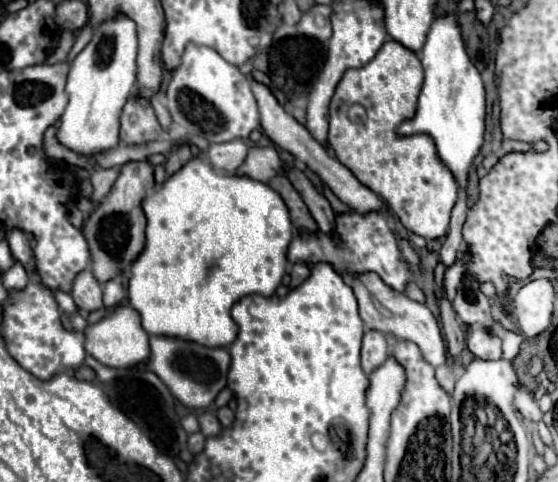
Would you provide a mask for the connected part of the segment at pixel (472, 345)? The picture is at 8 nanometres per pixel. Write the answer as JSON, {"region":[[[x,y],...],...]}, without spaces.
{"region":[[[475,326],[469,330],[467,348],[481,360],[501,358],[501,338],[493,330],[483,330],[483,326]]]}

